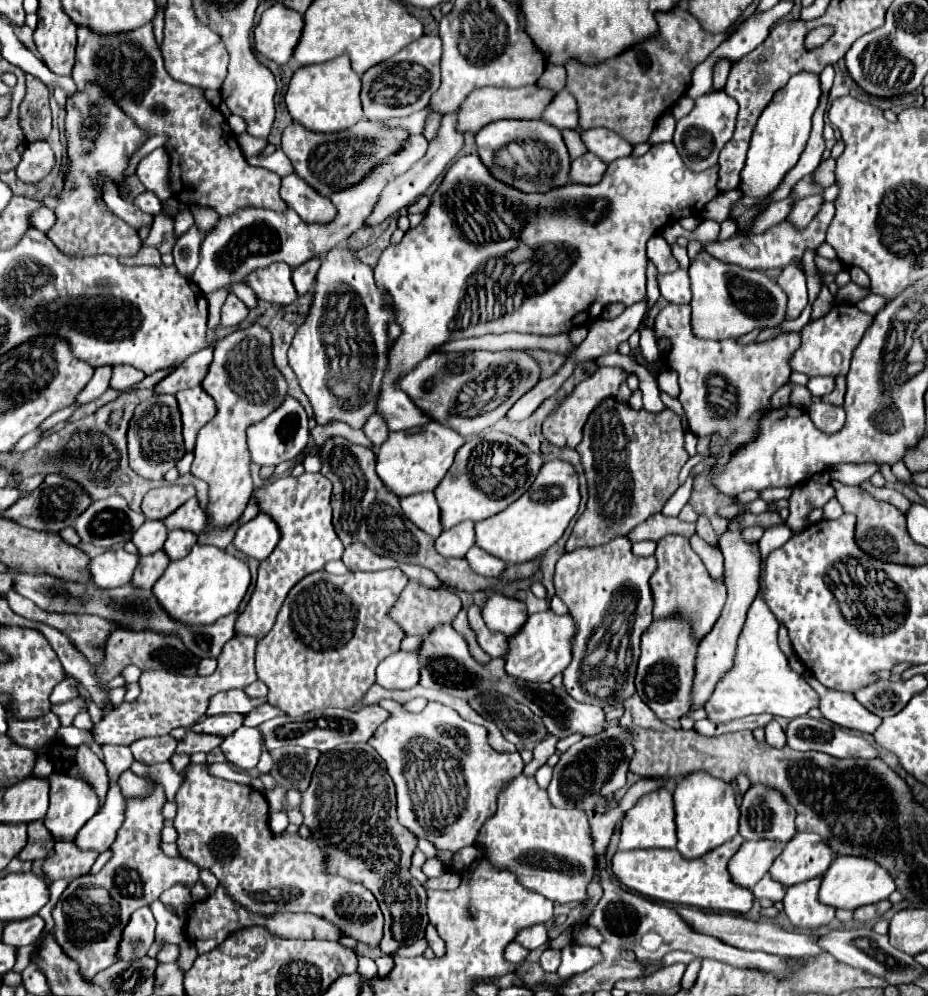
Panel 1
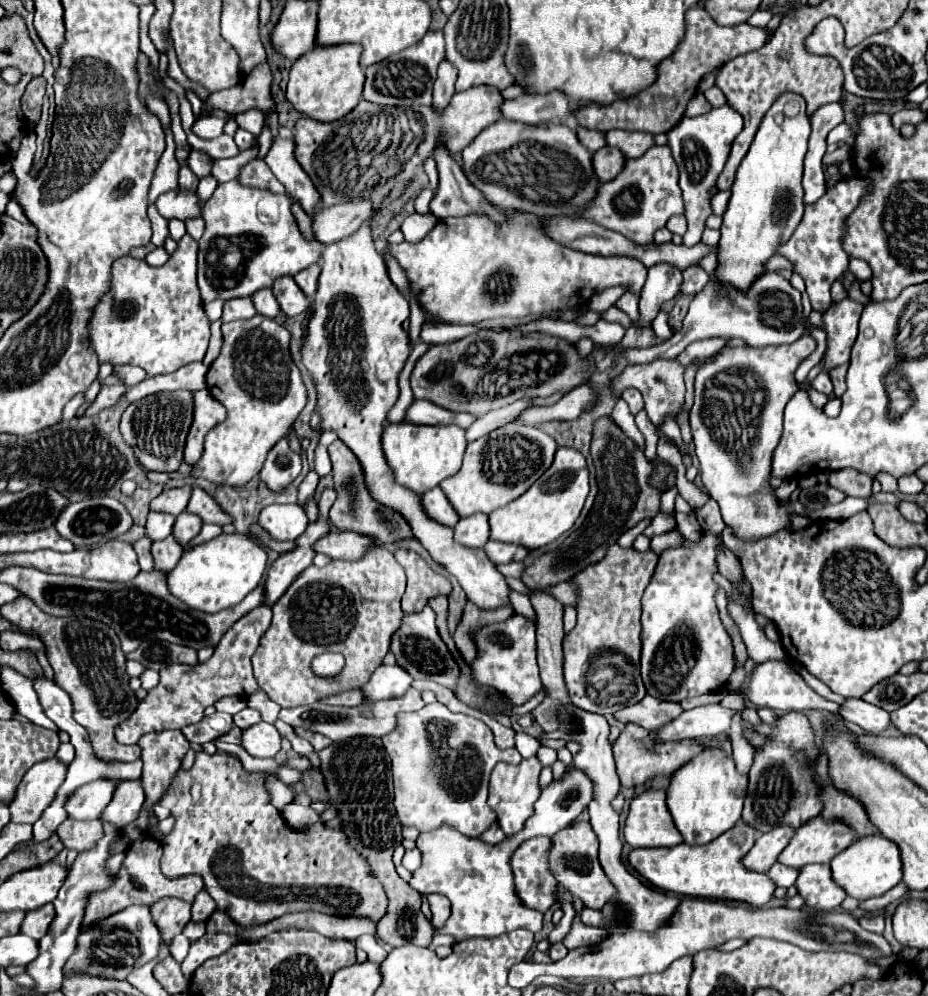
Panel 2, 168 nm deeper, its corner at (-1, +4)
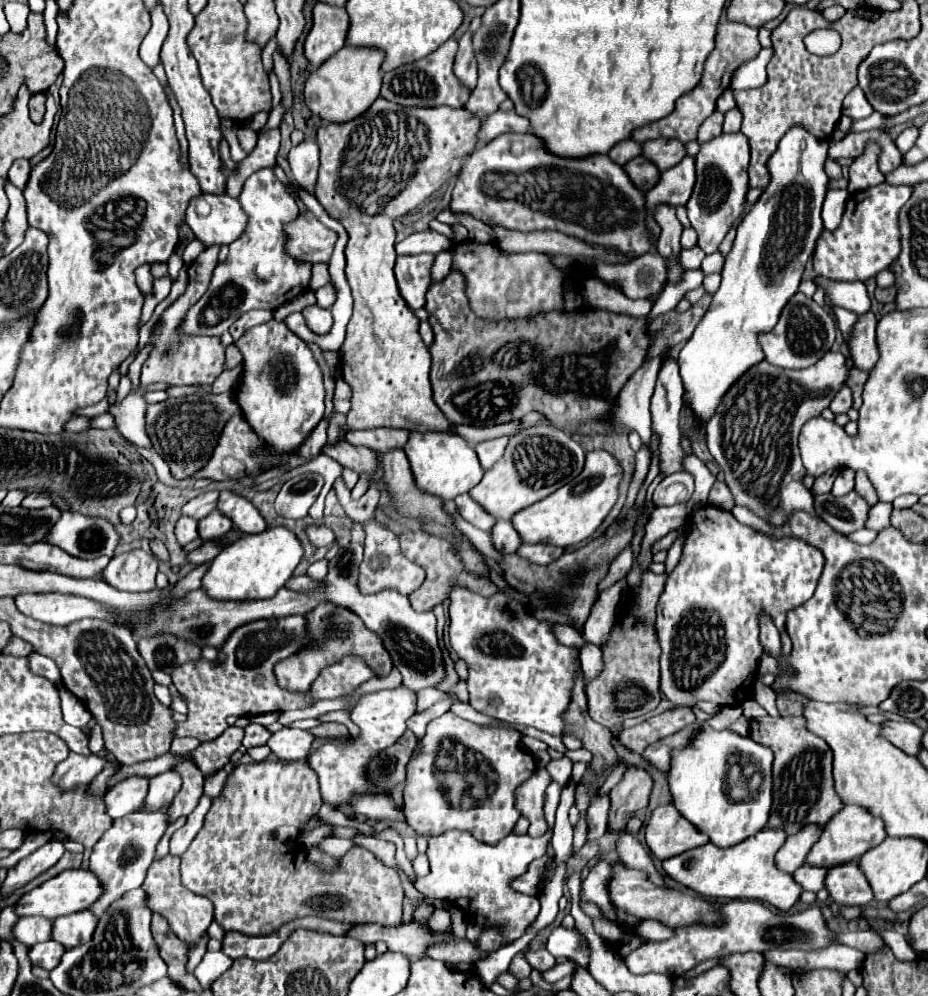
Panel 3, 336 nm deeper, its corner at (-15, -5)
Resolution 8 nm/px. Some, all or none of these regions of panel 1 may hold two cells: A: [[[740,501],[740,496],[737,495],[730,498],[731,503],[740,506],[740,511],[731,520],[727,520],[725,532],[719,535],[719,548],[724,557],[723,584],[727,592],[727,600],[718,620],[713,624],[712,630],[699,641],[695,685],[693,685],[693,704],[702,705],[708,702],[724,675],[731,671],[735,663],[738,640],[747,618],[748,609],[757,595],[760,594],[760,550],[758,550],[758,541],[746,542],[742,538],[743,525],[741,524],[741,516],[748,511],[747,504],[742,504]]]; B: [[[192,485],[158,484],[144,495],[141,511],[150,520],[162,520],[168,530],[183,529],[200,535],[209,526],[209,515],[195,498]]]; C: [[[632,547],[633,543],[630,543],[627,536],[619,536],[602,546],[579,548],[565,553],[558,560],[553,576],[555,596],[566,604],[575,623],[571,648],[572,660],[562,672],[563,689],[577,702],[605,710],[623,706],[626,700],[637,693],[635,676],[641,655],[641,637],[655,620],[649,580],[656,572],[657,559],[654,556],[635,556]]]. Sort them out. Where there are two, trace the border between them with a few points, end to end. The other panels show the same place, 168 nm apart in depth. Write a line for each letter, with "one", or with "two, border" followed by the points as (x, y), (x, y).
A: one
B: two, border (194, 497), (190, 497), (163, 521)
C: one

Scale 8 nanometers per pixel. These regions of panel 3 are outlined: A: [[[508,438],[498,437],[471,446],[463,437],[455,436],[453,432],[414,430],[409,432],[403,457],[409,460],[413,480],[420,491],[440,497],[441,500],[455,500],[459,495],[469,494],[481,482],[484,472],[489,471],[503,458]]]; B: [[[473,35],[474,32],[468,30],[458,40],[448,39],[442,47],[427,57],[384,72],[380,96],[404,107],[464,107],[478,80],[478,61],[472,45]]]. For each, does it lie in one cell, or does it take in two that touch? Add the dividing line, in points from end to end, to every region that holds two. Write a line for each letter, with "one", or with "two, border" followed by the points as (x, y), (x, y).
A: two, border (474, 446), (474, 452), (484, 471)
B: two, border (458, 40), (453, 62), (453, 72), (459, 80), (472, 89)

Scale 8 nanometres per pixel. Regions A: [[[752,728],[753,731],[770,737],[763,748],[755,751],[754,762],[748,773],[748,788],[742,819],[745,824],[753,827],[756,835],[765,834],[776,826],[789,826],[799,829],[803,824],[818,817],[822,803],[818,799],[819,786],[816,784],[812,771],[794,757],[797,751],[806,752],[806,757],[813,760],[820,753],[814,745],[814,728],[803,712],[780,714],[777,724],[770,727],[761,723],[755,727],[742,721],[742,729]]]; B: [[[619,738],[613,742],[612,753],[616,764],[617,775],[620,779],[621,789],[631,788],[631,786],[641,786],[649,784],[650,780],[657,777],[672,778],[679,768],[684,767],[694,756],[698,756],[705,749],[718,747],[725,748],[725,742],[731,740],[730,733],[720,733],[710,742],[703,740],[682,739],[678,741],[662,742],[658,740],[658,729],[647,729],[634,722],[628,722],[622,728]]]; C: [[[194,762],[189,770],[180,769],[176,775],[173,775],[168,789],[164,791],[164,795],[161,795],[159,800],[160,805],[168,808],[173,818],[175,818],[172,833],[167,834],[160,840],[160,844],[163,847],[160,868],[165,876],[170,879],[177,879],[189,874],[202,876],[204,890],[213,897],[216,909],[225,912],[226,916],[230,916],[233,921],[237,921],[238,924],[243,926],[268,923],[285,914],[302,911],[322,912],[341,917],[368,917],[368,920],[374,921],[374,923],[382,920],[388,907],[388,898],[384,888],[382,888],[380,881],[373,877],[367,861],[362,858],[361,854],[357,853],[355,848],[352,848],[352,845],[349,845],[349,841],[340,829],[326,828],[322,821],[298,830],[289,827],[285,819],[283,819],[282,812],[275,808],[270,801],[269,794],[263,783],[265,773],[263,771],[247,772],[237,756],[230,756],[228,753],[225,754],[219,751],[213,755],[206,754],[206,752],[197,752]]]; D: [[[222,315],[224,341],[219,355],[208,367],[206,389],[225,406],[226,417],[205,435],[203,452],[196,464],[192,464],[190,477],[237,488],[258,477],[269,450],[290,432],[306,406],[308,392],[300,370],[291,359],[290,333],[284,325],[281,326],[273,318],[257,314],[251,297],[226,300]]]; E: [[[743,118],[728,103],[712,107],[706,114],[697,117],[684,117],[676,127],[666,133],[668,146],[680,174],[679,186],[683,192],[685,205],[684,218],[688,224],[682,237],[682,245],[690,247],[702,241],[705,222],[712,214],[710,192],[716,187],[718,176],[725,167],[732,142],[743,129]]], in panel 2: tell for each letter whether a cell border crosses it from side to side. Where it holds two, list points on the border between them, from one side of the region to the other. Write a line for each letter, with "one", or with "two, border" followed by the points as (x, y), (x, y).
A: one
B: one
C: one
D: two, border (256, 314), (248, 318), (222, 323)
E: one

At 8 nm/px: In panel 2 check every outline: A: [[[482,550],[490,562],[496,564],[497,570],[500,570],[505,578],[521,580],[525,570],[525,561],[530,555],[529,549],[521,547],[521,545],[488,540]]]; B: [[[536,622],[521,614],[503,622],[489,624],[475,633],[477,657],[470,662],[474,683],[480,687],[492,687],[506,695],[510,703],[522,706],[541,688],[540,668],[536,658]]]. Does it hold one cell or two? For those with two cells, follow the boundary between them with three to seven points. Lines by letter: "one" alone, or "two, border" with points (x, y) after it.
A: two, border (524, 562), (522, 560), (515, 560), (496, 565)
B: one

